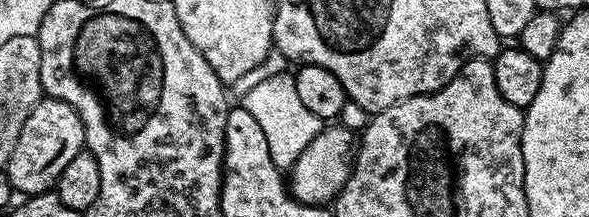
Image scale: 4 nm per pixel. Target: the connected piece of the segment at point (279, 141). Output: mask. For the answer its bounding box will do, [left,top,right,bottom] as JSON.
[242,72,324,171]

